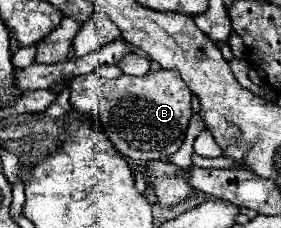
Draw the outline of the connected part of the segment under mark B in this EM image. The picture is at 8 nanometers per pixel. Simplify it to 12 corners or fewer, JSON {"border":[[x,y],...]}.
{"border":[[177,70],[71,82],[123,156],[159,160],[193,114]]}

